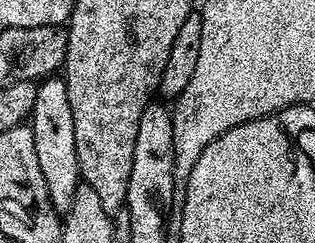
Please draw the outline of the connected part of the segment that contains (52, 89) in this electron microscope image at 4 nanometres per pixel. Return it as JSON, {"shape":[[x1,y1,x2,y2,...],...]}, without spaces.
{"shape":[[48,77,36,86,29,126,37,145,41,174,45,177,45,185,49,185,49,201,55,211,66,213,73,205,77,185,81,182,77,165,77,141,73,141,73,109,69,109,66,79]]}

